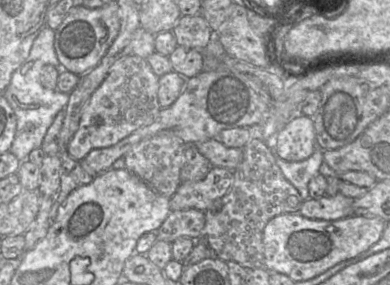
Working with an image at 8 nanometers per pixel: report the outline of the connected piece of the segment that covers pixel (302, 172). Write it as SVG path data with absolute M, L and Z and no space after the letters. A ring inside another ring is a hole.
M315 137L315 150L312 155L300 162L289 162L278 156L274 148L271 150L276 164L287 179L300 193L305 201L309 198L308 184L312 177L319 173L319 167L323 162L323 150Z

